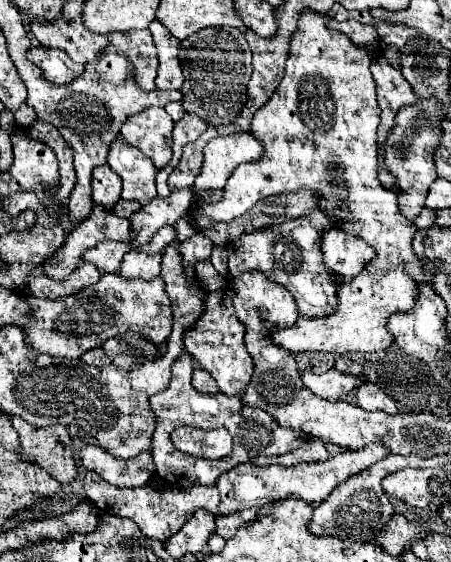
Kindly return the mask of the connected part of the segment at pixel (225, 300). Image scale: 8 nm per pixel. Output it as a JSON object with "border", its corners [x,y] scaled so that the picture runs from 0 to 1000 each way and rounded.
{"border":[[[497,518],[461,521],[448,564],[408,596],[408,617],[479,674],[497,703],[519,706],[541,699],[563,664],[563,642],[541,617],[541,578],[528,571],[528,564],[519,564],[519,546],[510,543],[506,521]]]}

